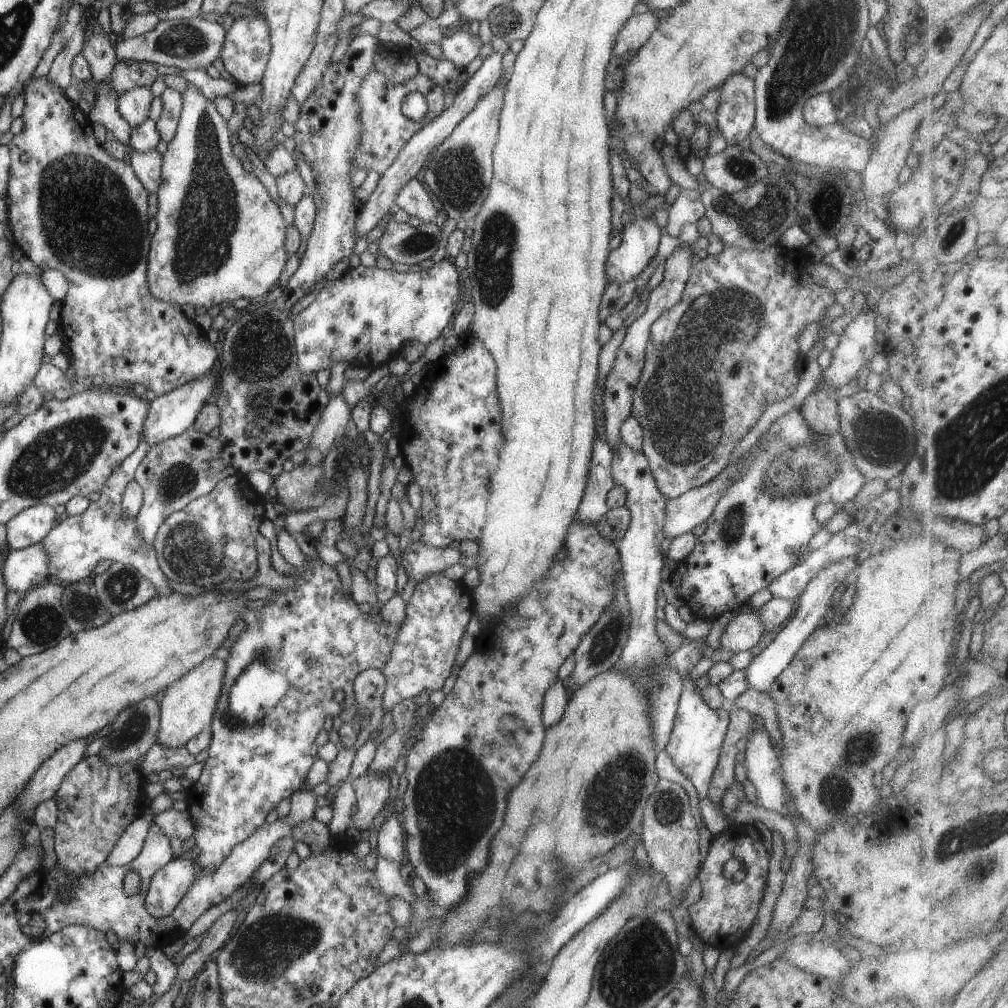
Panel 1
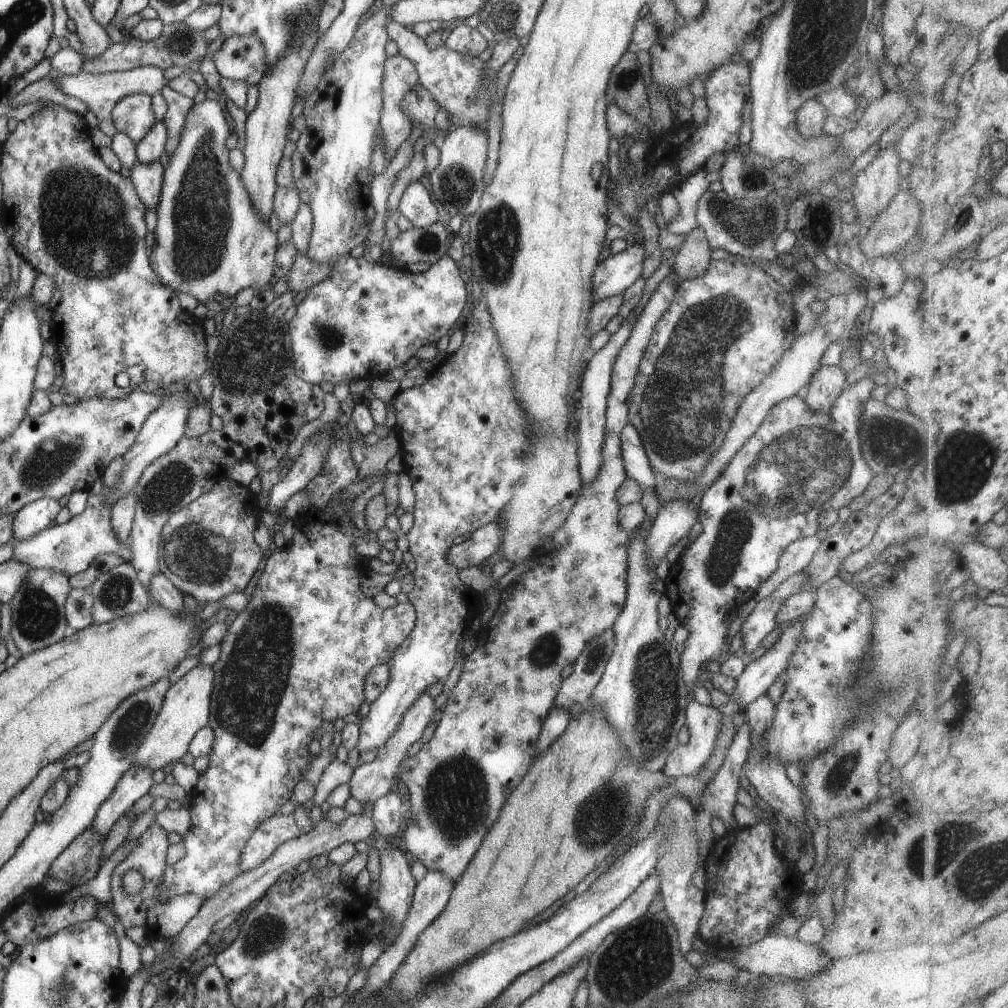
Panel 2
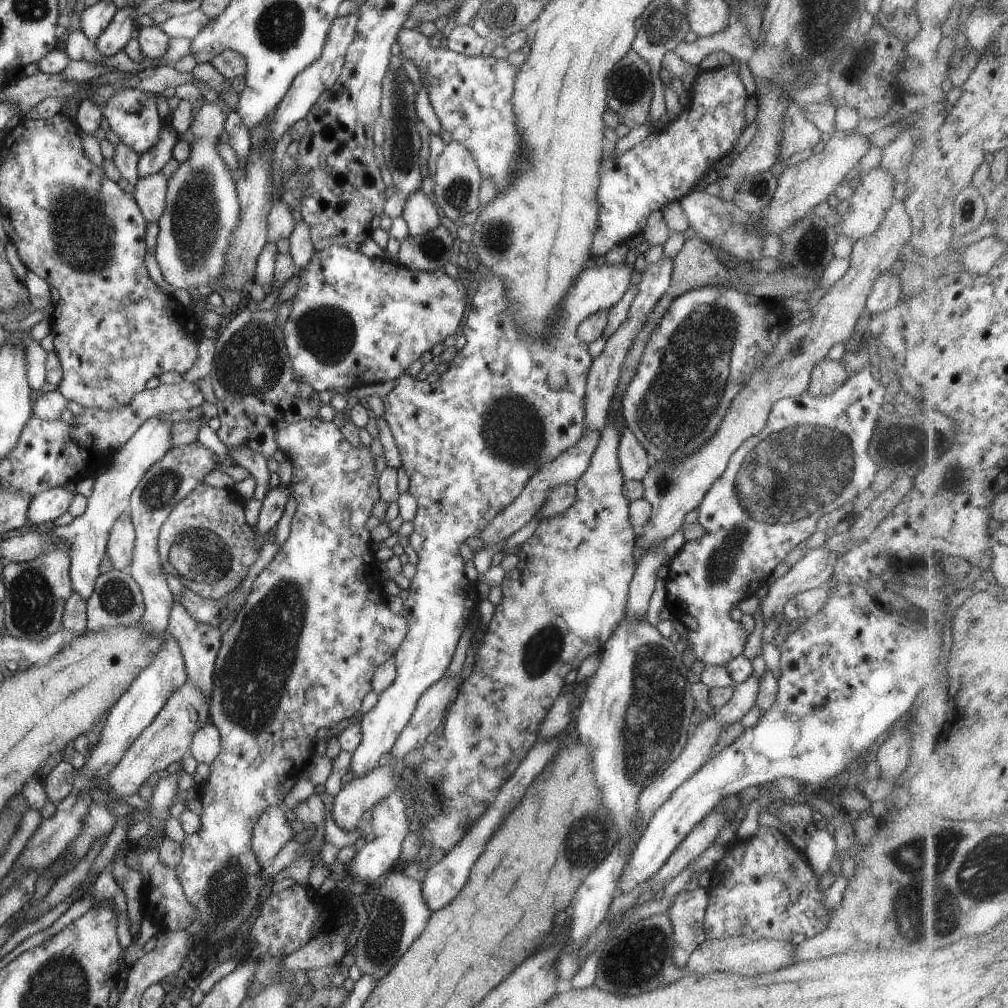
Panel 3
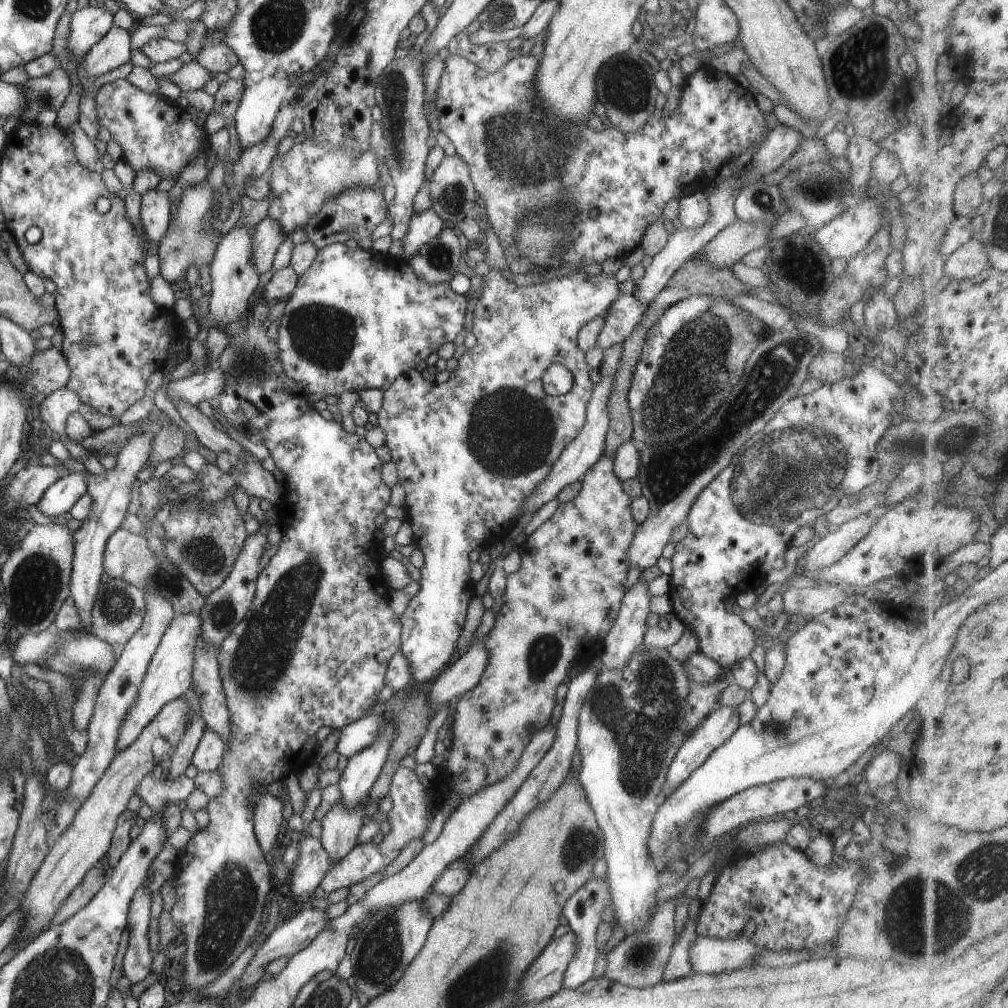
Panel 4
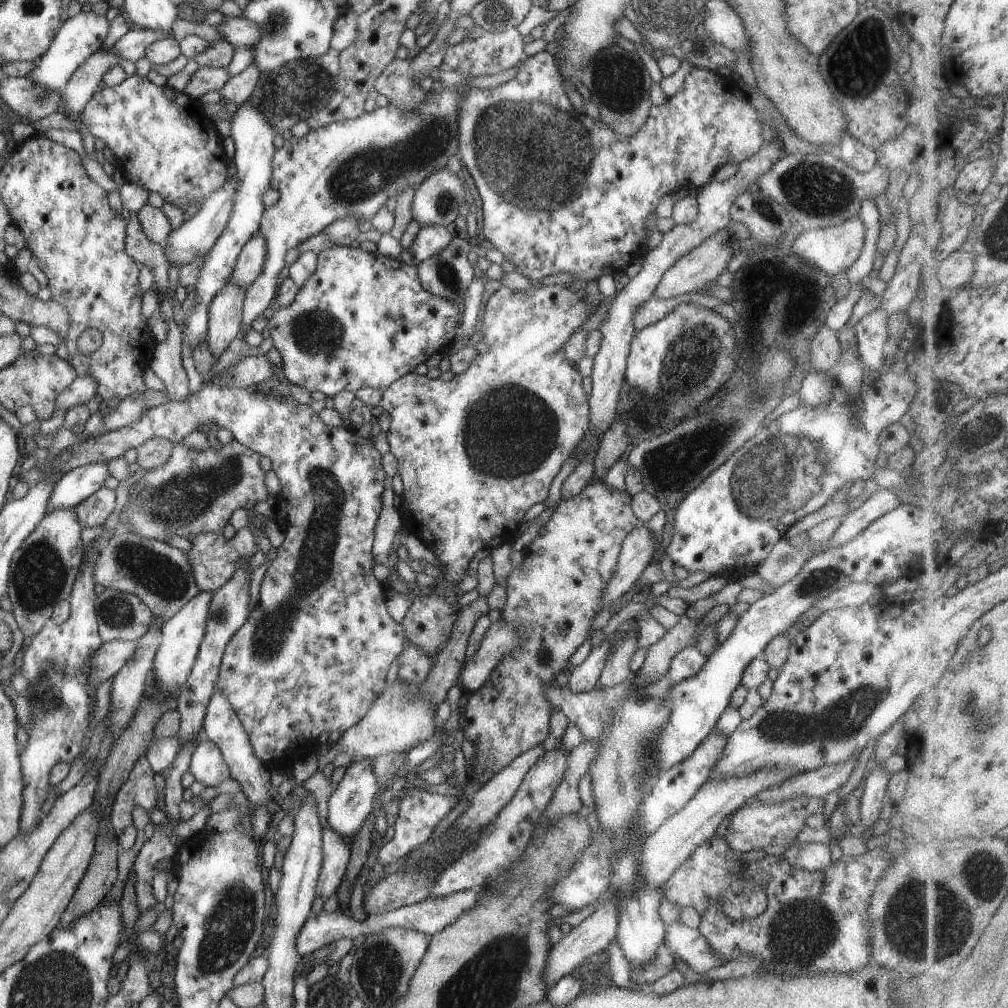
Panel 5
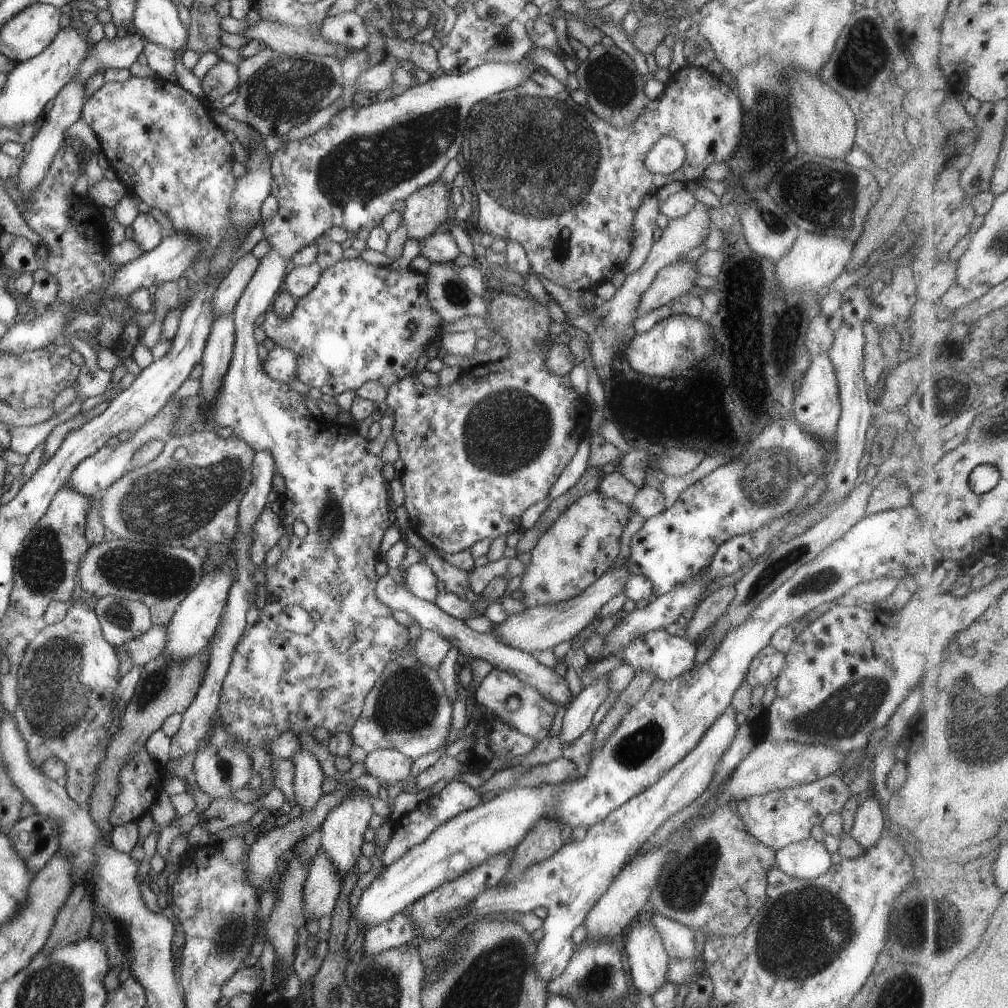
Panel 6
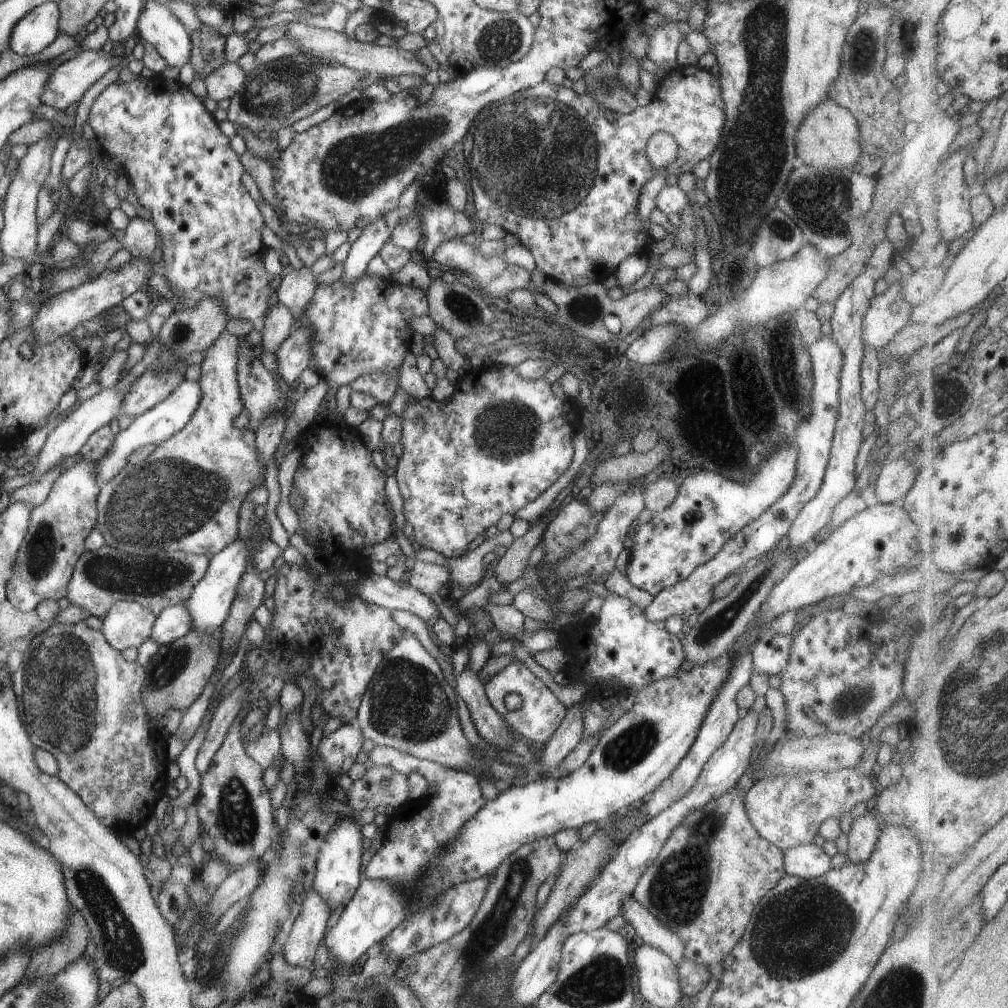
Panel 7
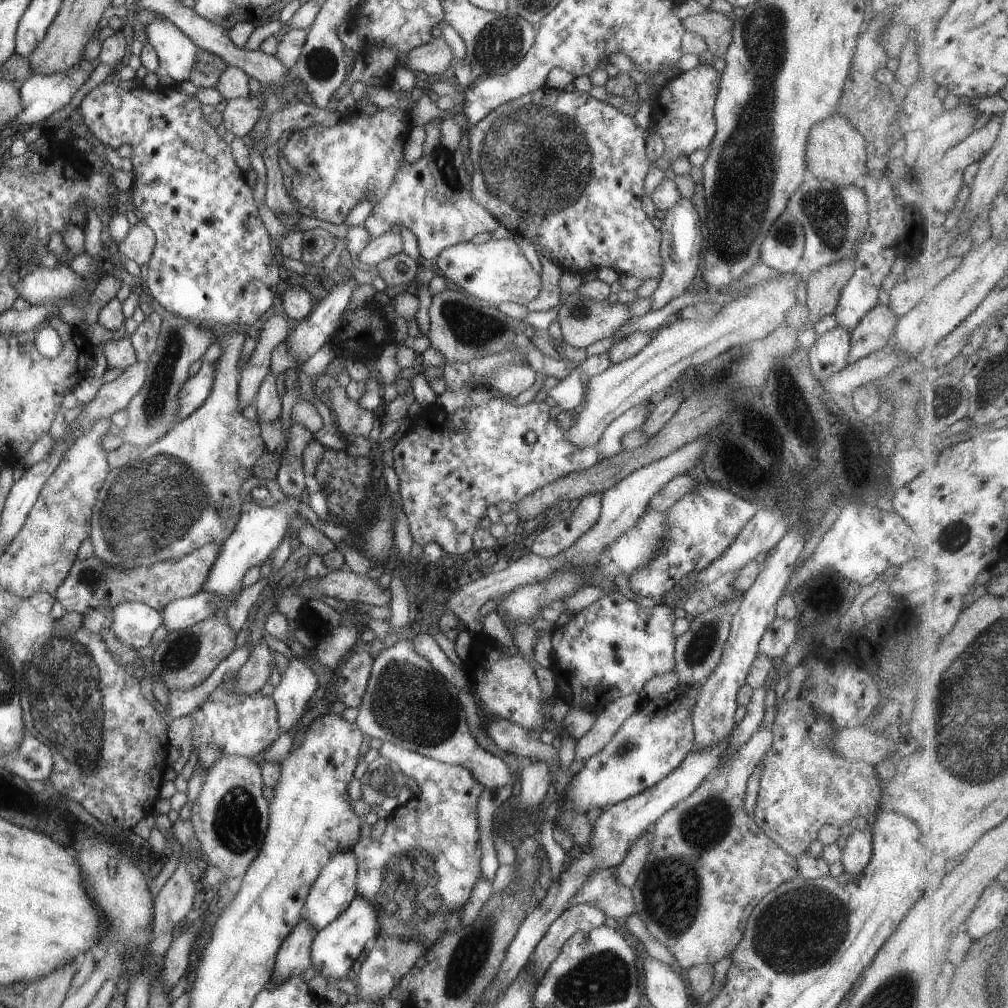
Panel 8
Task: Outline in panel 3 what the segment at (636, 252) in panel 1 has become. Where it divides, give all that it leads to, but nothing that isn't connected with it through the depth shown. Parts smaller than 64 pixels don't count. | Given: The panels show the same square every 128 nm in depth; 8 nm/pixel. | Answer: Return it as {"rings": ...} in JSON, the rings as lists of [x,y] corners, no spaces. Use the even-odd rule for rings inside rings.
{"rings":[[[608,263],[602,264],[602,266],[590,265],[584,269],[578,276],[573,285],[568,289],[566,296],[561,300],[561,304],[557,309],[557,316],[555,322],[552,324],[552,329],[546,329],[545,334],[538,337],[537,335],[530,335],[523,329],[519,328],[519,325],[515,323],[513,314],[508,310],[509,300],[506,296],[505,282],[499,277],[485,272],[481,272],[478,275],[479,287],[472,298],[472,305],[468,318],[466,318],[466,324],[463,327],[463,333],[466,336],[466,344],[462,349],[457,351],[451,365],[448,367],[446,372],[440,375],[440,378],[433,383],[427,383],[425,381],[417,381],[414,377],[412,378],[408,373],[401,374],[399,376],[399,382],[396,387],[386,396],[384,400],[385,411],[383,414],[384,420],[386,420],[391,428],[393,437],[395,438],[396,446],[401,456],[401,466],[407,472],[409,476],[409,491],[414,498],[417,500],[417,513],[413,518],[413,532],[409,535],[410,545],[416,551],[419,561],[417,563],[415,575],[410,579],[411,585],[408,589],[409,595],[404,600],[404,606],[402,614],[408,619],[409,629],[402,641],[402,644],[397,648],[395,655],[392,657],[396,665],[397,675],[392,681],[392,684],[388,685],[388,688],[383,693],[379,694],[376,705],[367,712],[361,720],[360,726],[362,727],[362,740],[353,752],[351,759],[351,769],[354,771],[354,777],[364,776],[367,772],[370,772],[376,765],[380,764],[385,760],[389,750],[394,746],[396,739],[400,736],[400,731],[408,724],[412,713],[414,712],[417,700],[421,694],[424,694],[428,687],[431,687],[435,682],[438,682],[446,674],[448,666],[454,656],[454,650],[458,644],[458,639],[462,636],[464,628],[466,628],[468,622],[474,617],[478,610],[478,602],[480,601],[479,591],[477,589],[477,582],[470,581],[466,577],[465,562],[460,551],[458,550],[460,544],[462,544],[469,536],[479,536],[485,526],[499,513],[504,510],[509,504],[512,504],[516,500],[517,496],[523,491],[526,483],[534,476],[534,473],[538,472],[540,468],[544,467],[550,461],[553,461],[558,455],[561,455],[566,449],[574,446],[580,437],[585,433],[584,426],[584,395],[587,387],[587,376],[589,366],[593,361],[593,356],[590,354],[589,345],[583,343],[577,335],[577,326],[593,312],[609,309],[614,306],[621,298],[624,293],[628,290],[630,284],[630,278],[632,278],[632,272],[636,270],[634,264],[630,263],[616,263],[614,265],[608,265]],[[554,372],[570,372],[570,384],[565,384],[561,388],[552,389],[548,385],[548,374]]]}

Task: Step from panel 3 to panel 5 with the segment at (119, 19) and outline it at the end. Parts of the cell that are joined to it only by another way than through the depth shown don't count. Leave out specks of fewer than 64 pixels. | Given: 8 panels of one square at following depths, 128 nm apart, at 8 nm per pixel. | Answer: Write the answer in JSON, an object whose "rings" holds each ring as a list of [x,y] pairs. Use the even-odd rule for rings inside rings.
{"rings":[[[100,47],[72,73],[71,79],[65,84],[63,90],[64,113],[72,118],[78,118],[85,104],[99,88],[98,84],[102,82],[102,76],[110,67],[118,64],[129,75],[135,74],[137,64],[119,57],[113,50],[114,48],[105,50]]]}

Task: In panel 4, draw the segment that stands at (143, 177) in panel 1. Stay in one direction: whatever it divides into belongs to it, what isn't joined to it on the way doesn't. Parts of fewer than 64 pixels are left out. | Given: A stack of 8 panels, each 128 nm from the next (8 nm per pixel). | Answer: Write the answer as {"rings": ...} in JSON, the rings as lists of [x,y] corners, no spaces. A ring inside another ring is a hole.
{"rings":[[[150,189],[141,196],[140,218],[142,230],[150,241],[162,240],[166,234],[172,208],[170,197],[166,191]]]}

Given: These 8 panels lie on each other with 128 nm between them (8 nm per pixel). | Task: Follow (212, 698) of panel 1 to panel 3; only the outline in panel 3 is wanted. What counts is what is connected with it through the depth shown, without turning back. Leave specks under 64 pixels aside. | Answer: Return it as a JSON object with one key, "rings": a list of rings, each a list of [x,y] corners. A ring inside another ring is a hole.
{"rings":[[[186,679],[185,683],[168,697],[156,718],[142,731],[107,776],[106,780],[114,795],[128,796],[138,792],[140,785],[151,774],[164,770],[172,762],[180,761],[189,752],[195,731],[210,722],[209,702],[203,690],[199,689],[194,681]]]}

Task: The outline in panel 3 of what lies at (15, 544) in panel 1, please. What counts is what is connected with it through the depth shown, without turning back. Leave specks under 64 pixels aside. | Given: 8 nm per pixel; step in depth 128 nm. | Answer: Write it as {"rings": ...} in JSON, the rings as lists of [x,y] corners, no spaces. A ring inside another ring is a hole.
{"rings":[[[54,487],[31,498],[27,510],[27,521],[34,524],[53,522],[69,510],[74,492],[72,488]]]}

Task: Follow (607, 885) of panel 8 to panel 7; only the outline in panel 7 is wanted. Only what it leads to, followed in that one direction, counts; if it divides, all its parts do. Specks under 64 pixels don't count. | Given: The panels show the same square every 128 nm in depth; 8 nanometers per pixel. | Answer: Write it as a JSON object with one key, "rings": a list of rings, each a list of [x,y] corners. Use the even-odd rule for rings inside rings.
{"rings":[[[632,897],[624,899],[620,916],[634,927],[644,944],[662,950],[676,964],[684,958],[685,942],[675,932],[664,928],[640,902]]]}

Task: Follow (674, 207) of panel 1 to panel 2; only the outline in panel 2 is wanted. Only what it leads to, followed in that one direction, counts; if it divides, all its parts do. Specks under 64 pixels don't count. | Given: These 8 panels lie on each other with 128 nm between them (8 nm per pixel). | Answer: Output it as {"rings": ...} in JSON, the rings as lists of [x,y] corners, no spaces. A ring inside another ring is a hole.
{"rings":[[[699,168],[683,183],[678,183],[672,188],[671,193],[676,198],[679,206],[678,214],[666,224],[672,234],[688,234],[698,227],[697,209],[699,198],[708,190],[711,182],[706,178],[706,169]]]}

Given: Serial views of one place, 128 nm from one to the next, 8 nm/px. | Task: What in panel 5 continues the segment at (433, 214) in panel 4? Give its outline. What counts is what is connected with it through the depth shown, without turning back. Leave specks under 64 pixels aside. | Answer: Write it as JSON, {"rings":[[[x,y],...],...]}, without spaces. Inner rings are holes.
{"rings":[[[422,225],[413,240],[413,244],[410,244],[408,248],[401,249],[398,258],[407,265],[416,267],[424,259],[448,246],[453,234],[452,228],[442,225]]]}

